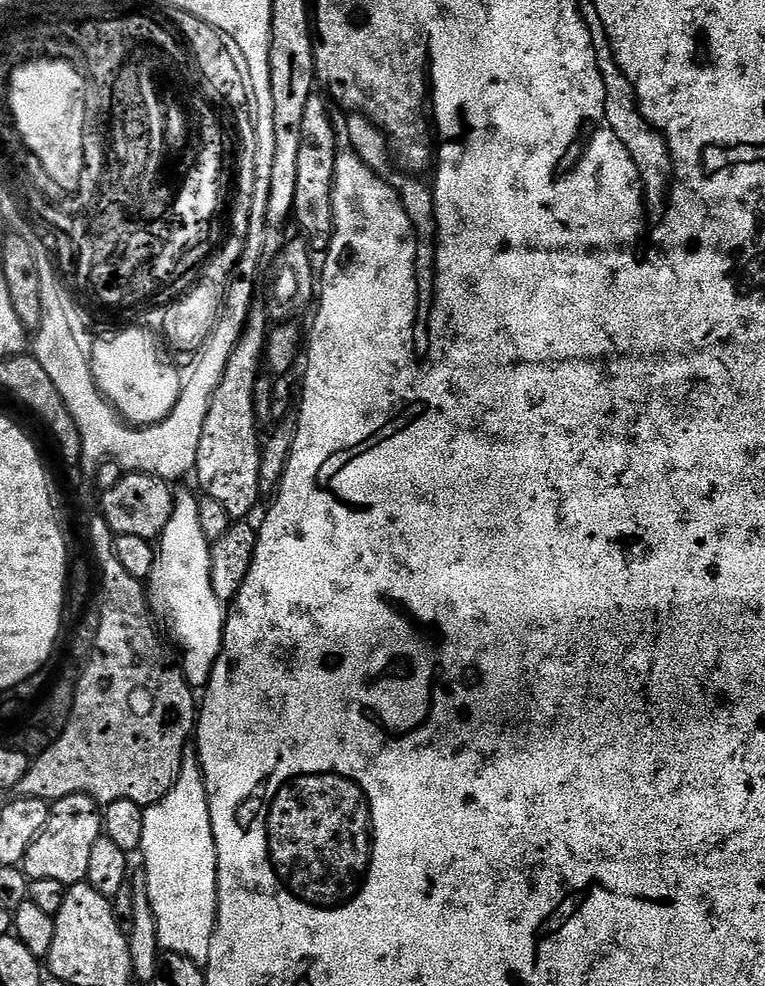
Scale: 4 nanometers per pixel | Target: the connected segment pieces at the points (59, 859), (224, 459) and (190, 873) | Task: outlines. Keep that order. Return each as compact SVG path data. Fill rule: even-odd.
M70 794L55 801L48 809L46 826L42 826L42 834L38 834L30 850L26 850L22 867L29 881L50 878L66 886L85 883L90 870L90 854L94 842L98 842L101 835L102 808L94 797Z
M256 306L248 313L244 332L237 340L226 362L224 377L214 390L202 426L202 438L198 442L198 458L194 477L204 487L204 496L214 498L233 521L240 522L252 512L256 500L261 499L258 490L260 477L261 437L256 437L258 423L254 412L254 384L262 375L264 341L270 331L270 317L263 307Z
M185 759L168 793L156 804L144 808L139 855L144 856L142 870L146 874L148 901L152 907L154 922L158 926L161 949L182 954L195 964L207 965L210 958L210 938L216 929L216 847L212 841L204 776L195 759Z

